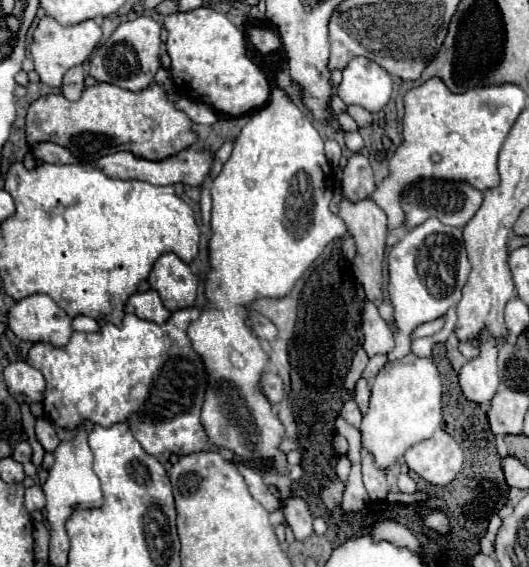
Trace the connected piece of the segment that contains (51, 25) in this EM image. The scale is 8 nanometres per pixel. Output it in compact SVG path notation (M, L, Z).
M43 17L33 31L33 39L29 45L31 57L35 61L35 71L39 73L41 81L51 87L61 87L63 75L67 73L67 69L81 65L91 55L91 51L99 43L99 39L101 39L101 27L93 19L65 27L65 25L57 23L53 17Z

